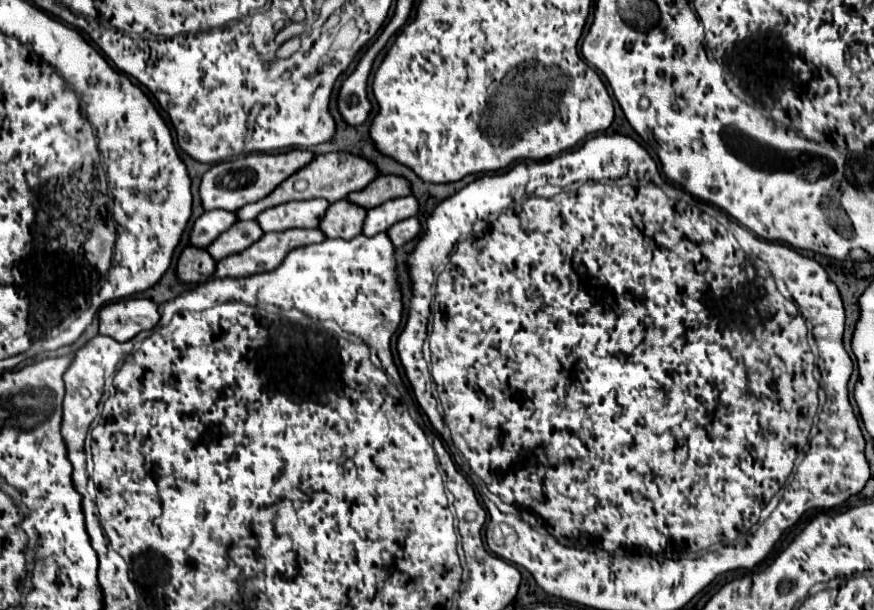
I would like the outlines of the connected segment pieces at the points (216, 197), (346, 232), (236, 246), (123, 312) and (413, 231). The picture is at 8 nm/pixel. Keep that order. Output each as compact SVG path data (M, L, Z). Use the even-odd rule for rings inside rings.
M295 148L281 154L249 154L249 156L215 164L209 172L203 174L203 180L201 180L203 206L205 210L215 210L215 208L239 210L249 202L257 202L269 192L273 192L273 188L277 188L293 172L301 170L309 160L313 160L313 156L317 154L313 154L311 150Z
M339 200L329 206L319 228L327 238L351 240L353 236L363 232L365 216L367 216L367 208L349 204L349 200Z
M243 220L233 224L227 232L223 232L207 250L215 260L221 260L225 256L231 256L249 248L263 234L265 232L261 232L261 226L257 224L257 220Z
M129 298L105 304L99 312L99 334L127 342L159 322L157 304L147 298Z
M415 216L409 218L409 220L401 220L399 224L395 224L393 228L387 230L389 238L393 240L393 244L397 248L403 246L403 244L407 244L407 242L411 242L411 240L415 240L419 236L419 232L421 232L421 222Z

